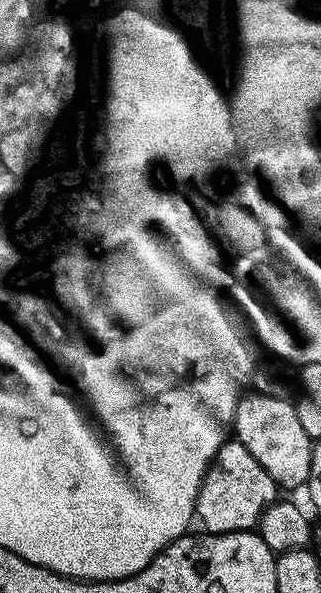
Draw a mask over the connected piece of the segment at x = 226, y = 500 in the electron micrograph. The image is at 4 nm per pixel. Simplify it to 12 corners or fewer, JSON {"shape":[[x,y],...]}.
{"shape":[[238,439],[195,492],[212,536],[253,530],[278,486]]}

